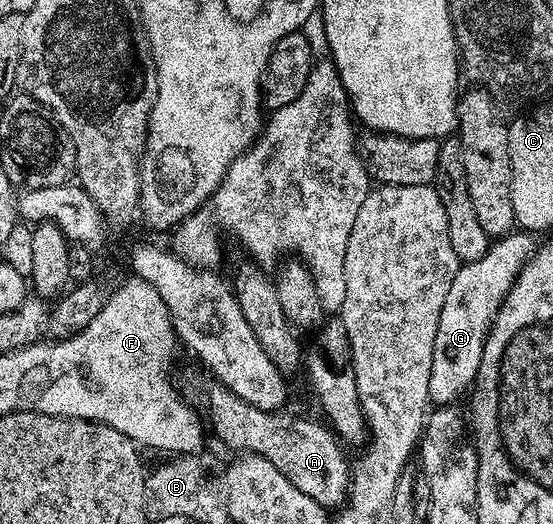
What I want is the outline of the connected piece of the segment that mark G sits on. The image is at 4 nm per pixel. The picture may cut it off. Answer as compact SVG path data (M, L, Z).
M515 229L501 239L493 240L480 261L459 266L452 289L448 289L444 309L440 309L440 325L436 325L436 345L432 345L432 377L428 377L431 404L457 404L457 399L462 394L463 398L473 388L492 321L522 266L534 255L534 239L533 234Z

